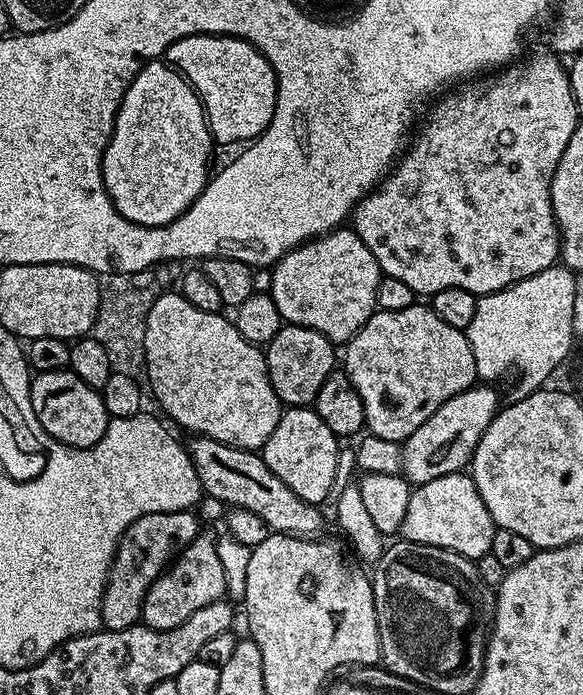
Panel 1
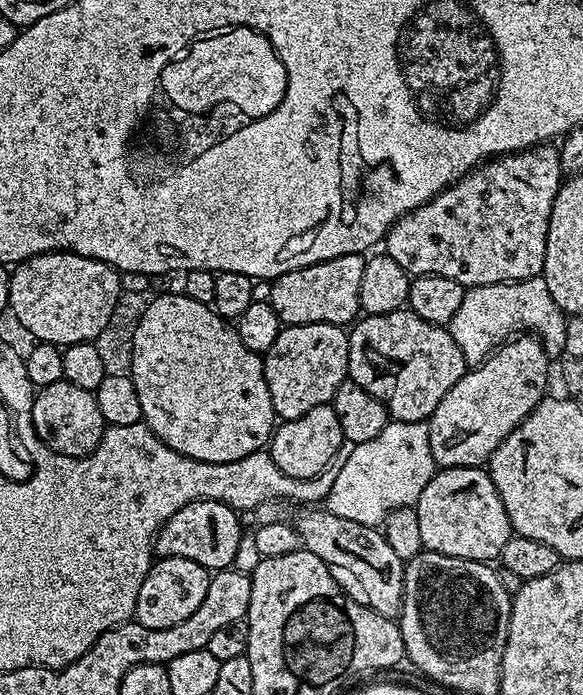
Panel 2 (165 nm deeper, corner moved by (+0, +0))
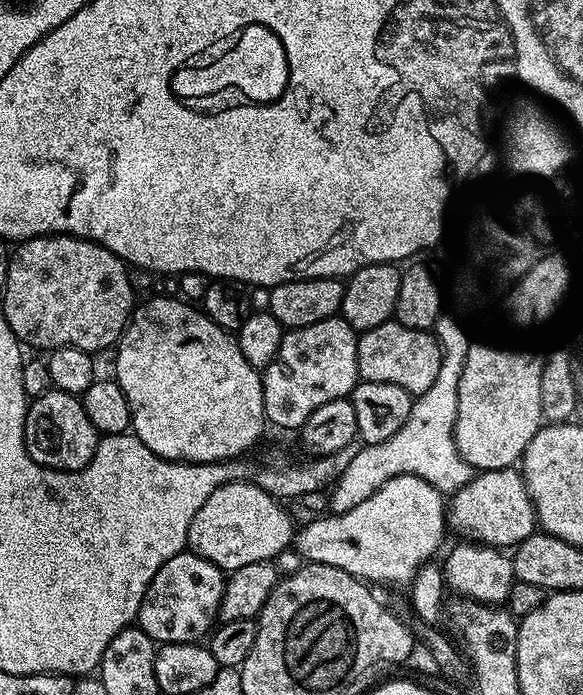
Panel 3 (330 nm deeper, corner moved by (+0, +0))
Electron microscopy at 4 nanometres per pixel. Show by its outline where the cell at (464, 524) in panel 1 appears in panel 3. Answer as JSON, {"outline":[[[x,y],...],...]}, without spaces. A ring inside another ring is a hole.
{"outline":[[[515,467],[499,468],[473,475],[466,487],[451,493],[447,501],[447,527],[468,542],[487,544],[501,550],[515,549],[537,531],[536,508],[524,485],[523,475]]]}

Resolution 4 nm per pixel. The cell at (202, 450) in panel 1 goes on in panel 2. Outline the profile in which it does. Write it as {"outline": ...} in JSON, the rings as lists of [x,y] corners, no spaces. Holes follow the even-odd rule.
{"outline":[[[312,506],[301,511],[294,527],[300,543],[307,551],[318,554],[329,568],[344,571],[343,579],[356,587],[354,599],[383,616],[399,617],[402,606],[402,578],[405,561],[394,554],[390,542],[379,527],[362,526],[362,522],[350,522],[350,518],[338,518],[323,507]]]}

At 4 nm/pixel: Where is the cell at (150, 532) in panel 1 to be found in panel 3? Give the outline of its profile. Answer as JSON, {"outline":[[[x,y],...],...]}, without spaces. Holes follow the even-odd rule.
{"outline":[[[251,482],[227,484],[202,505],[190,522],[187,547],[214,566],[235,570],[254,562],[272,562],[280,552],[289,551],[294,525],[283,503]]]}

